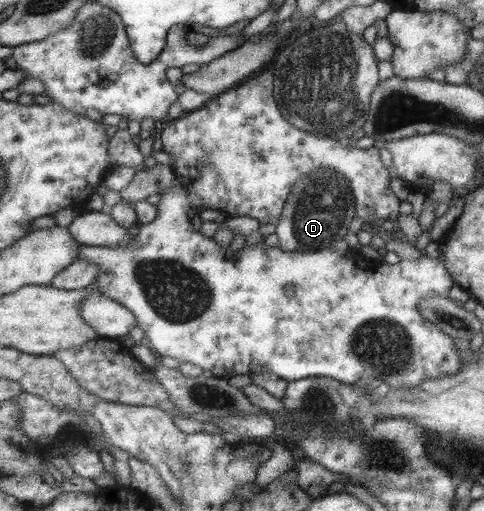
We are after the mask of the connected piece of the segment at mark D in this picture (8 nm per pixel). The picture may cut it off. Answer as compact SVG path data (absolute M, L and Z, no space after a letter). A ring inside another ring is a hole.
M319 168L316 174L301 175L287 197L275 234L284 251L320 251L343 239L355 217L355 199L349 179L333 169Z

